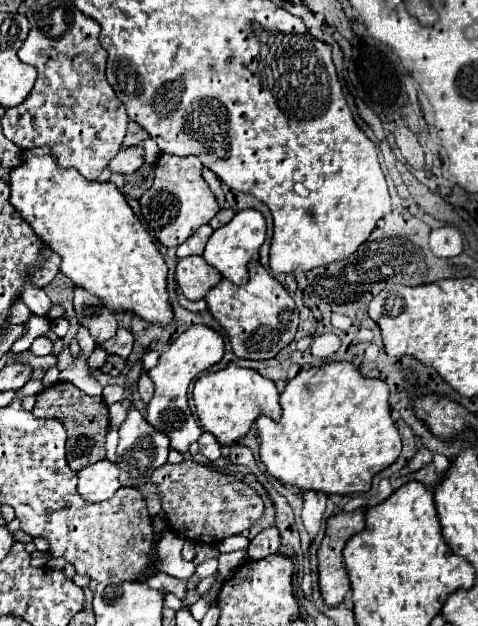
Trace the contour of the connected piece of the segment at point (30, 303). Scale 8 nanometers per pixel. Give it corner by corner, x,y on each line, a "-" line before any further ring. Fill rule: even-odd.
25,283
23,287
23,303
31,309
31,313
39,315
39,317
47,317
49,315
49,309
51,309
51,301
49,297
45,295
43,289
37,289
33,287
31,283

